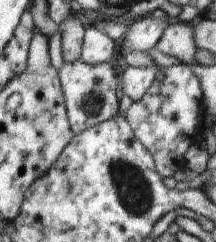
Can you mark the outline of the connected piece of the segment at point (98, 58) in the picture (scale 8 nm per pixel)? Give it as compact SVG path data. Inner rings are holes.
M93 27L85 30L79 60L92 66L110 63L113 53L115 53L115 43L104 32Z

